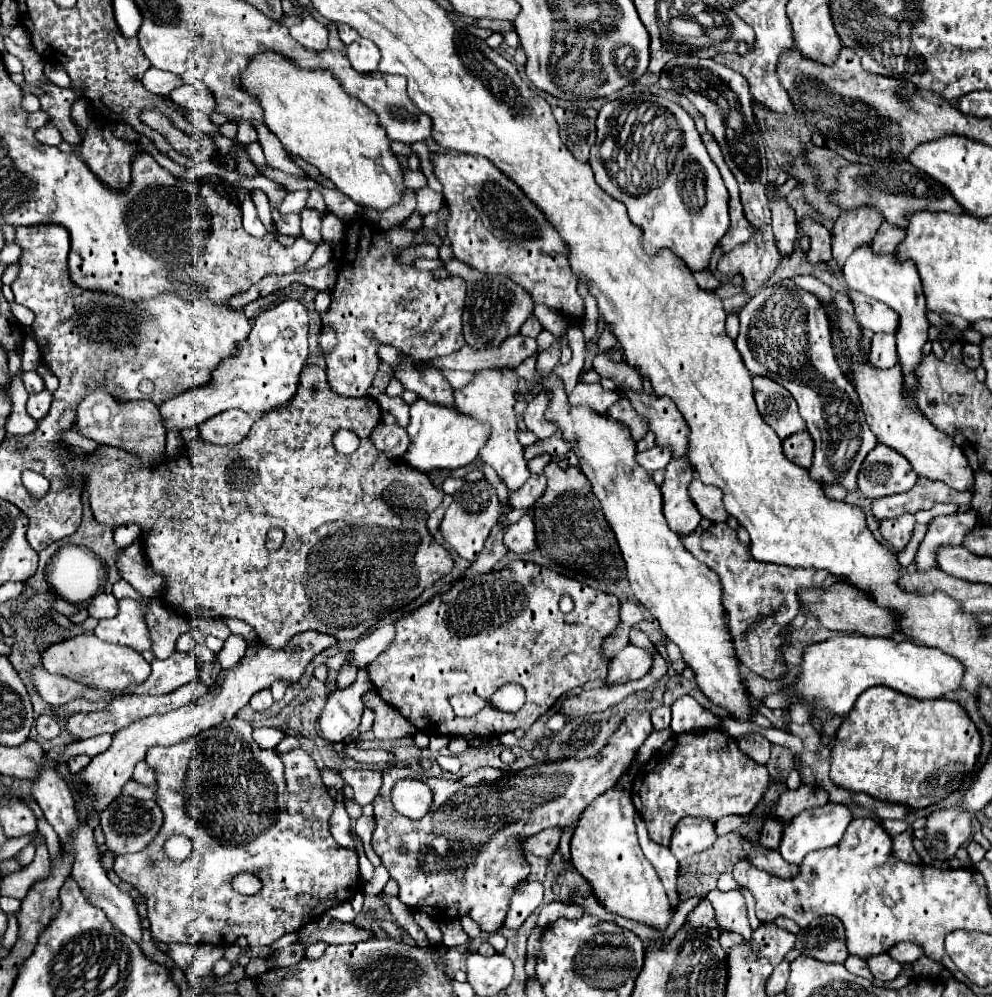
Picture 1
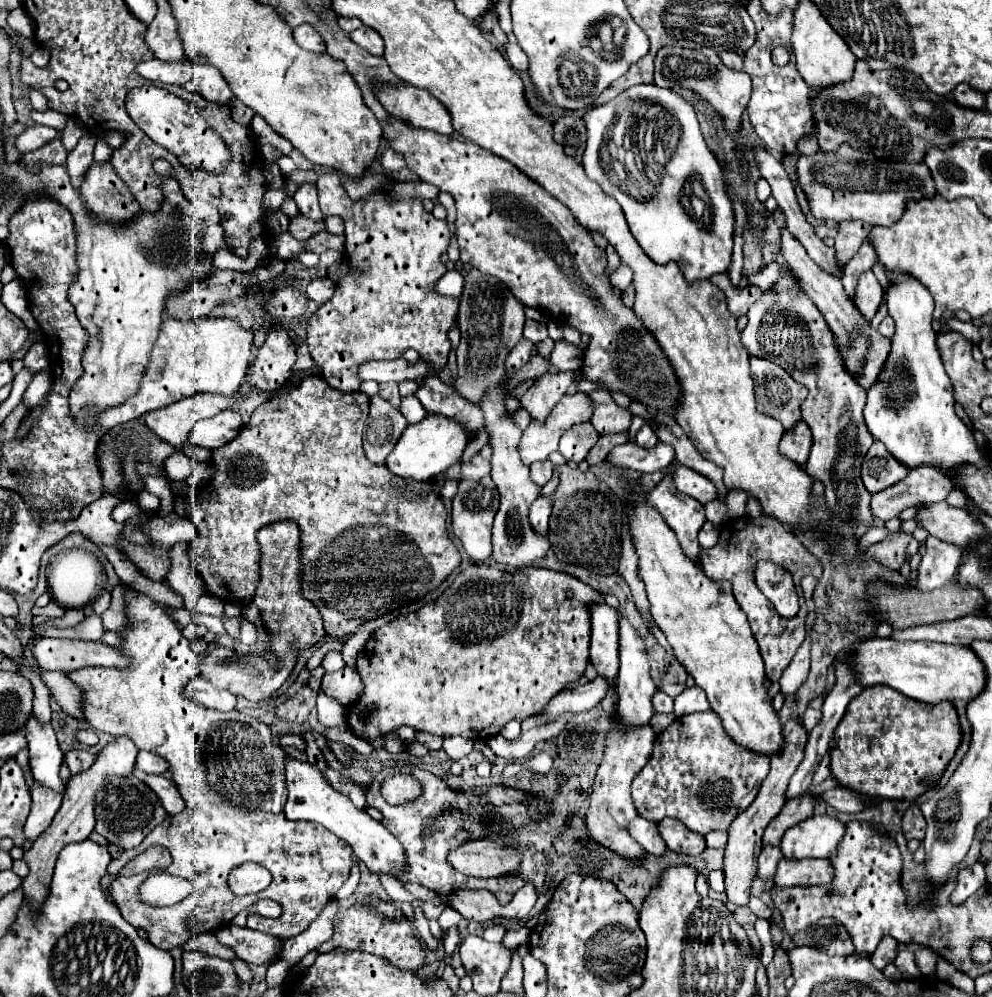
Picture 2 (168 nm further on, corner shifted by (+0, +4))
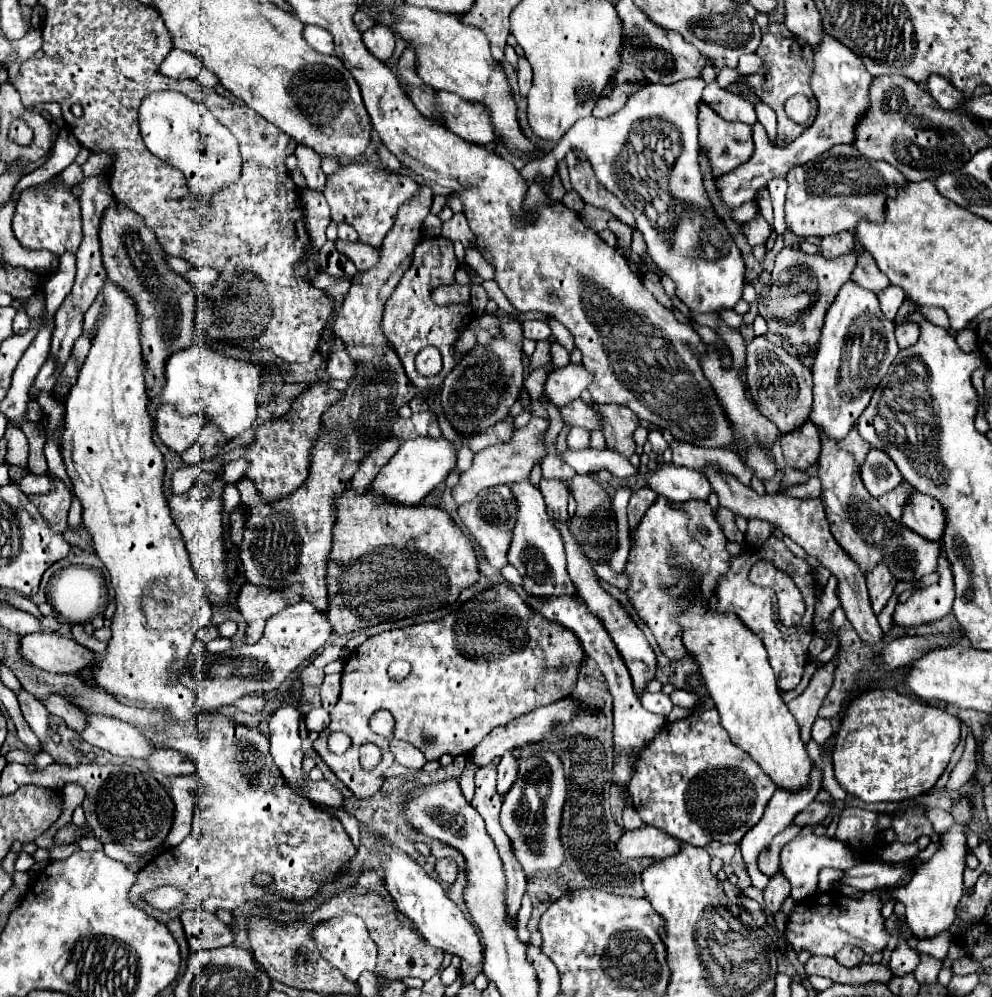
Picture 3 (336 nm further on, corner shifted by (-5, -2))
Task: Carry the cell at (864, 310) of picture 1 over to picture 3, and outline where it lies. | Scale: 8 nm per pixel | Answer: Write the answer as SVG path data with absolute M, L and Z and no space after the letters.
M868 251L858 253L858 261L852 271L852 281L856 281L856 285L870 289L874 293L878 293L890 285L888 279L884 279L884 273L876 267L876 261L872 259L872 255Z

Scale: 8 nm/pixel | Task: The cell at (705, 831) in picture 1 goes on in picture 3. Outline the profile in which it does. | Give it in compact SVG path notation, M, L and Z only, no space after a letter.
M646 825L634 831L624 831L624 835L616 843L616 849L626 859L634 859L634 857L664 859L676 853L676 841L668 833Z

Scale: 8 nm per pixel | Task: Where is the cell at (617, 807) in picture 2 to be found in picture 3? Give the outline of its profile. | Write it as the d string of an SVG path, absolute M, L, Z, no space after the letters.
M528 595L528 603L548 621L556 621L560 625L564 625L566 629L570 629L584 653L594 659L598 663L598 667L602 669L608 689L614 697L614 747L616 747L616 761L614 761L614 783L620 785L626 793L628 787L628 775L632 775L632 761L634 755L638 755L644 749L644 743L648 743L648 739L652 739L652 735L656 735L656 731L660 731L660 727L664 727L666 719L644 711L644 707L640 707L640 699L638 693L632 687L632 679L628 673L628 667L624 665L624 661L620 659L620 653L616 651L610 635L604 631L604 627L600 627L600 621L596 617L592 617L592 613L584 607L584 603L580 603L580 599L576 599L576 595L566 595L560 599L548 599L548 603L540 603L540 599L532 599L532 595Z

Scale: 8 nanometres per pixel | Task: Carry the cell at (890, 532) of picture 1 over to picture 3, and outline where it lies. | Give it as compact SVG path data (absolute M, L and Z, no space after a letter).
M880 565L876 567L874 571L870 571L866 575L866 581L868 581L868 591L870 591L870 603L872 603L872 609L874 613L878 615L884 605L888 603L888 599L892 597L892 591L894 591L894 585L898 583L896 577L888 571L888 567Z

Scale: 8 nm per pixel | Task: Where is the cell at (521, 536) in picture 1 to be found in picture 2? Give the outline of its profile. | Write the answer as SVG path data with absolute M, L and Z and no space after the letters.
M539 497L529 507L529 523L531 523L531 529L537 535L541 535L541 537L547 535L549 515L551 515L551 499L549 497Z

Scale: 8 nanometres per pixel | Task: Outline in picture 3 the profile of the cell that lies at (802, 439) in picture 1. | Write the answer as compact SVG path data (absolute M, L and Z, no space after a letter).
M806 421L792 433L782 435L782 451L786 463L794 469L808 471L820 455L820 433L812 421Z

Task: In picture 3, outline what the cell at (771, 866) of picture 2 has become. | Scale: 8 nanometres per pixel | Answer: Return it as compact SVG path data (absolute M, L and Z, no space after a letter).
M774 875L774 877L770 877L768 887L764 889L764 907L770 913L778 913L788 895L790 895L788 879L784 879L784 875Z

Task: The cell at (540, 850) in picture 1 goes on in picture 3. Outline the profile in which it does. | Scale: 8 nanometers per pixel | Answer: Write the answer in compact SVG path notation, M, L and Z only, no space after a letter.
M440 859L436 861L434 865L434 871L436 871L436 877L444 883L454 883L456 877L458 877L458 869L456 869L456 863L452 859Z

